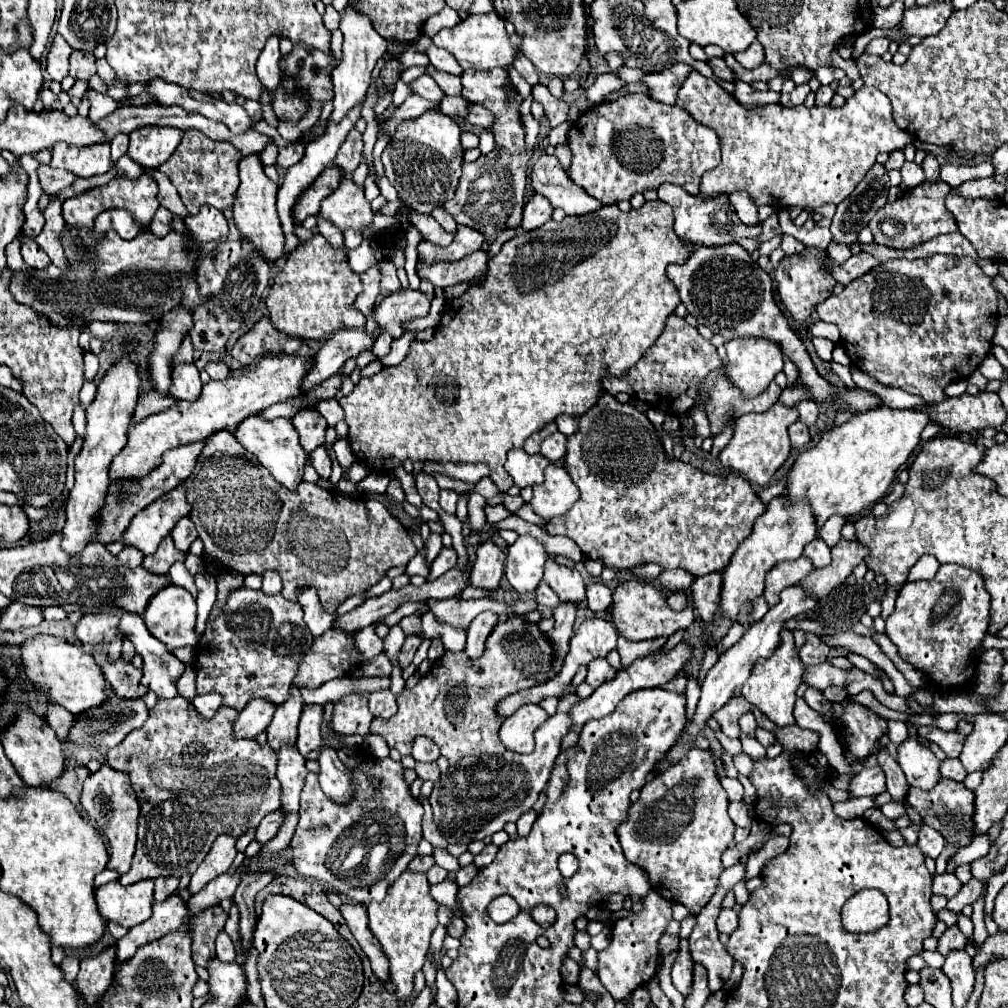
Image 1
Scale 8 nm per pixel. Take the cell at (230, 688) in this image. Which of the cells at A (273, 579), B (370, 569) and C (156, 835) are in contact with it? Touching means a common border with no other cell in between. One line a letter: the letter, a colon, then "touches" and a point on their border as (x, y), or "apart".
A: touches (269, 594)
B: touches (287, 598)
C: touches (231, 707)

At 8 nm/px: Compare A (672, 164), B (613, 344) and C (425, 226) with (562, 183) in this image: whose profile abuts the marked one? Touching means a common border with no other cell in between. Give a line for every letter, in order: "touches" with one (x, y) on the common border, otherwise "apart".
A: touches (584, 189)
B: touches (585, 213)
C: apart

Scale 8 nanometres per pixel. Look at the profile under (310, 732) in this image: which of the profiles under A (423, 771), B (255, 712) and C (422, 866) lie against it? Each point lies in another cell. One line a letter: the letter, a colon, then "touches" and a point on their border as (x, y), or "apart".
A: apart
B: apart
C: apart

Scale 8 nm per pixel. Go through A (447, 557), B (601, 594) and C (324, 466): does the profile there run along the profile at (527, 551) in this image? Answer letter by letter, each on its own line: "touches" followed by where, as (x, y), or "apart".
A: apart
B: apart
C: apart

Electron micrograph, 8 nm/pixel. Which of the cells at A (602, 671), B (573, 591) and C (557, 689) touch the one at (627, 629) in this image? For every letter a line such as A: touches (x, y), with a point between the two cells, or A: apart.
A: apart
B: apart
C: touches (615, 627)

